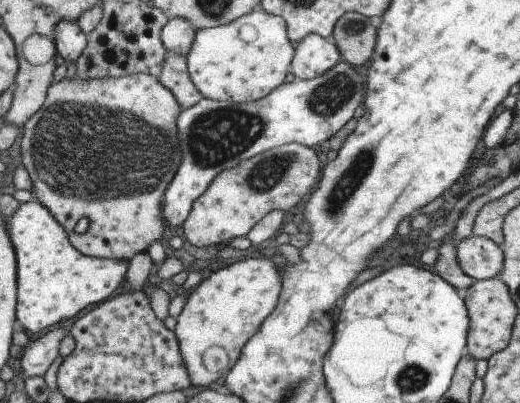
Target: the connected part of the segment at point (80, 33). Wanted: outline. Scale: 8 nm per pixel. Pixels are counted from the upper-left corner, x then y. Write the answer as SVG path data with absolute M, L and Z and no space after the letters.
M63 22L58 25L55 41L58 53L65 59L65 63L77 63L88 48L88 35L79 22Z

